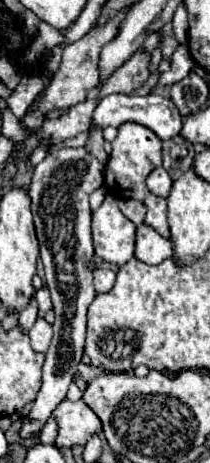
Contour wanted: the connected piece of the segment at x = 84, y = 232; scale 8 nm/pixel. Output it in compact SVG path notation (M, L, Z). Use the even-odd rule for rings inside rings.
M57 148L33 170L29 186L31 212L39 238L41 260L45 266L45 284L49 286L53 298L55 322L53 322L53 340L43 364L43 384L27 420L19 430L21 440L39 434L47 424L51 410L55 410L55 406L61 400L65 400L67 388L75 378L83 354L87 308L97 296L93 288L93 270L89 268L93 260L89 196L101 184L103 184L103 164L95 156L87 154L85 148Z

